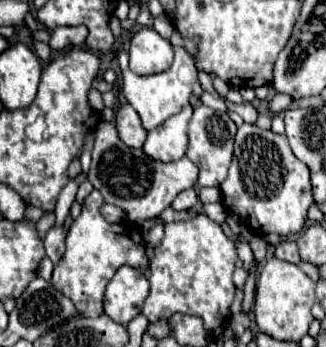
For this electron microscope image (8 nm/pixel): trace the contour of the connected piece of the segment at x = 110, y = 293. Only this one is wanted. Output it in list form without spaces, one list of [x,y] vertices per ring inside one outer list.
[[[121,267],[105,291],[105,313],[121,325],[127,325],[143,309],[149,295],[147,277],[133,267]]]

